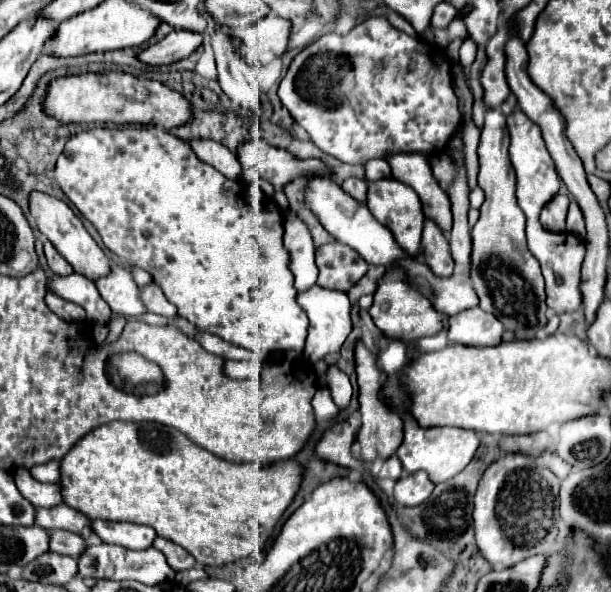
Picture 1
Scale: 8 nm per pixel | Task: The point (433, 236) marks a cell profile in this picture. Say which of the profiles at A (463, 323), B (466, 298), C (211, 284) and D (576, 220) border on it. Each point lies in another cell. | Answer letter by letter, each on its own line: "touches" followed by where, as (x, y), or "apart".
A: apart
B: touches (433, 272)
C: apart
D: apart

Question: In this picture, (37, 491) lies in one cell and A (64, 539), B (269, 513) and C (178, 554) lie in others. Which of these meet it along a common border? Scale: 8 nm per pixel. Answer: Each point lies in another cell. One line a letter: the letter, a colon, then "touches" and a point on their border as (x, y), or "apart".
A: apart
B: touches (59, 493)
C: apart

